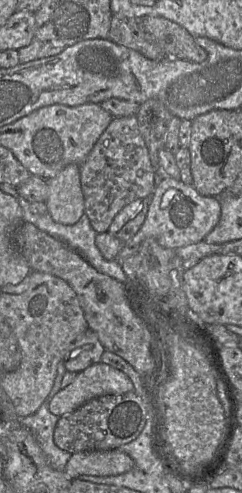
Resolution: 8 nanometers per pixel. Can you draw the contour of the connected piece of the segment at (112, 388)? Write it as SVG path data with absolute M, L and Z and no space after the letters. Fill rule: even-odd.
M99 362L79 372L71 384L61 388L51 400L49 408L52 414L62 417L97 397L132 391L133 383L125 373Z

